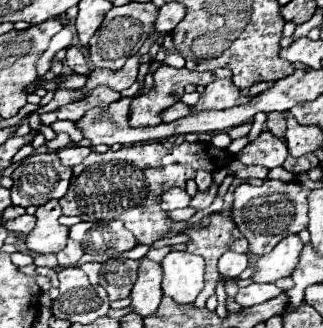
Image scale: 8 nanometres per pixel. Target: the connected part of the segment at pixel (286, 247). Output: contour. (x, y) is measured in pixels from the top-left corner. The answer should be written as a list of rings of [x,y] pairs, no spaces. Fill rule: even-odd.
[[[288,235],[282,239],[270,253],[260,255],[254,263],[254,283],[276,283],[282,277],[290,277],[294,263],[298,263],[298,255],[302,251],[302,241],[298,235]]]

